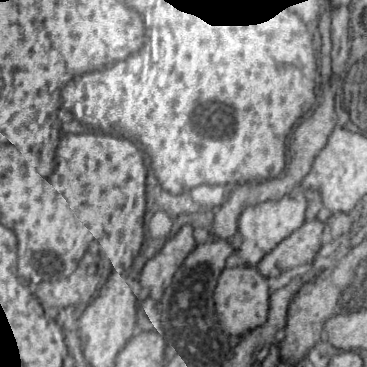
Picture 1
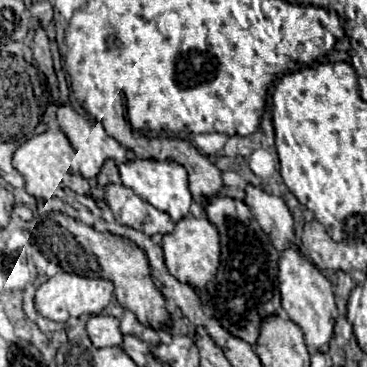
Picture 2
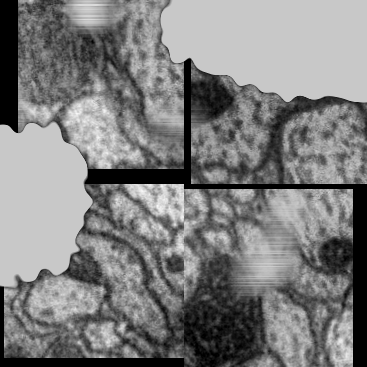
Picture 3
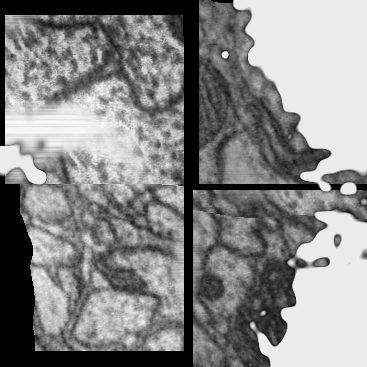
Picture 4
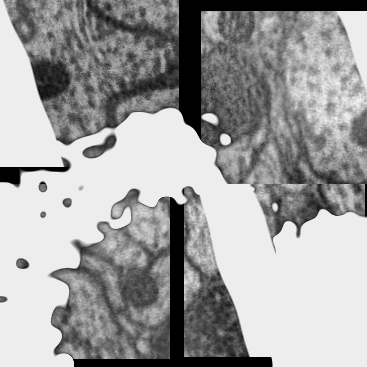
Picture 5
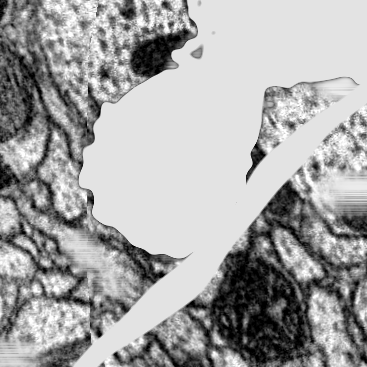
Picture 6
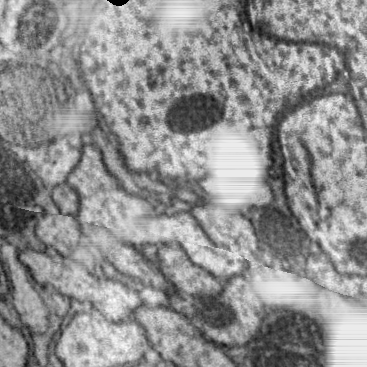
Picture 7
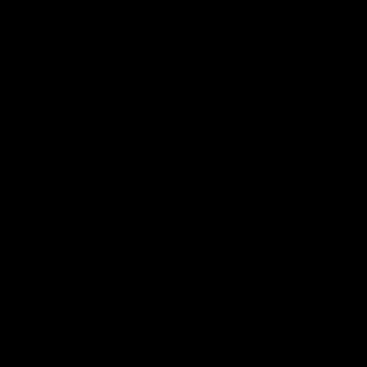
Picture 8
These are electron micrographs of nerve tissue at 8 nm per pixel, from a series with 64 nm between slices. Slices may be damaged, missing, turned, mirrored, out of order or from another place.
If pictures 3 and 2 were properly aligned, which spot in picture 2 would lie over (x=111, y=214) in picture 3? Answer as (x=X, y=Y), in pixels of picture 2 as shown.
(x=112, y=210)

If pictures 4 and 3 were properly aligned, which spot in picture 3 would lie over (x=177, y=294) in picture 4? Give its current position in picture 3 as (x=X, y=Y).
(x=128, y=288)

